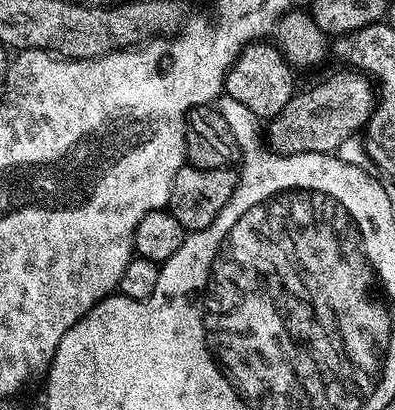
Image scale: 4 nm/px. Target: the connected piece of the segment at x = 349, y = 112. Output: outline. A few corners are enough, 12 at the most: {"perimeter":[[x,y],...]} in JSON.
{"perimeter":[[360,71],[298,91],[270,119],[275,154],[338,151],[375,107]]}

